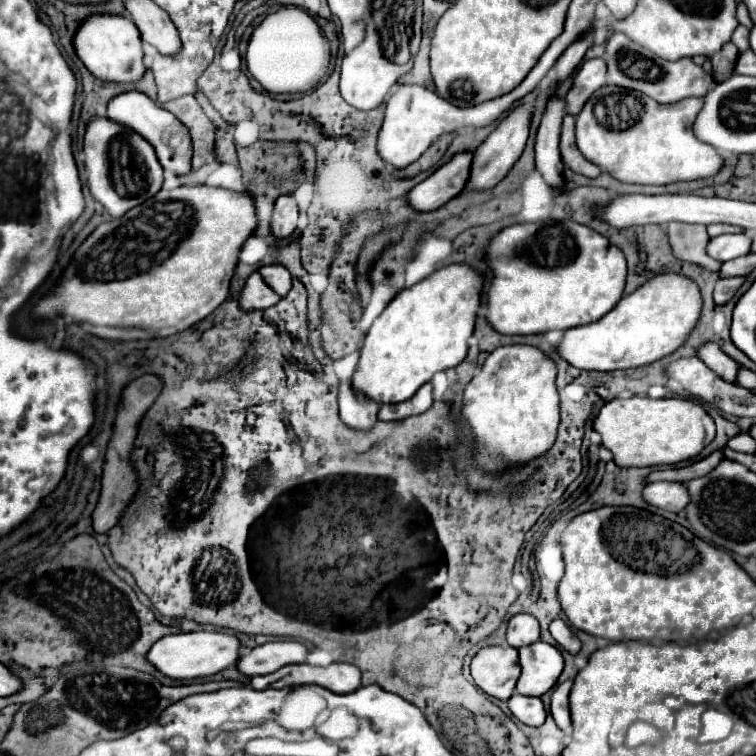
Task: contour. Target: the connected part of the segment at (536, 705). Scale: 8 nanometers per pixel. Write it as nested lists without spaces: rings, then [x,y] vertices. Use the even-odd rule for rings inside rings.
[[[513,693],[511,699],[507,701],[507,705],[509,705],[515,719],[519,719],[521,723],[531,725],[531,727],[543,725],[545,717],[547,717],[545,707],[539,697],[525,697],[521,693]]]

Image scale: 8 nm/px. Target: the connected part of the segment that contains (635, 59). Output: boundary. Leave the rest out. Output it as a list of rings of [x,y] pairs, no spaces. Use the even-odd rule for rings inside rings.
[[[613,33],[613,37],[607,41],[607,69],[609,83],[643,91],[659,103],[677,103],[687,97],[705,97],[709,87],[715,83],[713,75],[705,73],[705,69],[693,63],[691,57],[683,57],[681,61],[665,61],[645,47],[635,45],[623,33]]]

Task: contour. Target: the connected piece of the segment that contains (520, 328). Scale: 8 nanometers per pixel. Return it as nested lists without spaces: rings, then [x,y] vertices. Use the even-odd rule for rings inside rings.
[[[545,221],[545,223],[517,223],[511,227],[505,227],[501,233],[497,233],[487,249],[487,263],[493,271],[493,283],[489,287],[487,295],[487,321],[495,327],[495,331],[503,335],[531,335],[531,333],[547,333],[551,329],[569,329],[569,327],[579,327],[585,323],[593,323],[601,319],[605,313],[609,313],[621,299],[623,289],[625,289],[625,277],[627,277],[627,261],[625,255],[619,247],[611,245],[603,235],[597,231],[589,229],[587,225],[579,225],[575,221]]]

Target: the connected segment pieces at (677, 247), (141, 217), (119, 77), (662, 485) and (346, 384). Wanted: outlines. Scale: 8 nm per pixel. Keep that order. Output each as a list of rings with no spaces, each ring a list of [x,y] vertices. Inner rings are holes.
[[[673,221],[667,225],[667,235],[669,235],[669,243],[673,247],[675,257],[689,263],[697,263],[709,271],[719,271],[721,267],[721,261],[709,257],[705,251],[709,239],[723,233],[741,233],[741,231],[743,229],[737,229],[733,225],[723,225],[723,223],[709,225],[707,229],[705,225],[689,225],[689,223],[679,223],[679,221]]]
[[[181,185],[177,189],[171,189],[171,191],[165,191],[161,189],[155,197],[147,199],[145,203],[141,203],[139,207],[131,209],[129,213],[125,213],[121,219],[119,219],[119,225],[111,225],[109,223],[103,223],[99,225],[87,239],[85,243],[75,251],[73,255],[73,261],[69,263],[69,267],[65,269],[63,273],[63,281],[57,285],[57,289],[45,297],[41,303],[37,303],[35,307],[35,315],[39,317],[51,317],[53,313],[55,315],[67,315],[71,319],[75,319],[81,327],[89,329],[93,335],[99,335],[99,337],[105,337],[105,339],[117,339],[117,341],[129,341],[129,339],[153,339],[153,337],[169,337],[173,333],[179,333],[179,331],[185,331],[187,327],[195,325],[197,321],[205,319],[209,313],[213,313],[229,295],[229,281],[233,277],[233,271],[237,267],[237,261],[239,261],[239,251],[243,247],[243,243],[255,233],[257,229],[257,215],[255,215],[255,203],[253,203],[253,197],[251,193],[247,191],[231,191],[231,189],[221,189],[221,187],[207,187],[207,185]],[[109,327],[135,327],[135,329],[143,329],[139,331],[137,335],[139,337],[111,337],[109,335]]]
[[[93,15],[77,31],[73,39],[75,51],[85,67],[101,81],[113,83],[137,83],[145,75],[143,63],[143,43],[139,29],[131,19],[123,15]]]
[[[657,481],[647,483],[643,489],[643,499],[649,505],[661,507],[665,511],[679,513],[689,505],[689,491],[683,483],[671,483],[671,481]]]
[[[341,381],[339,385],[339,415],[345,425],[353,429],[371,429],[377,421],[379,403],[367,401],[365,395],[357,393],[351,381]]]

